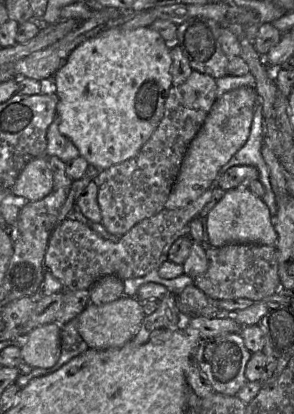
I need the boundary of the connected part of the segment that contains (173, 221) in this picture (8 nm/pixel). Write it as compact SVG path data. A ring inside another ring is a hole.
M212 188L187 206L175 210L163 209L158 214L133 226L118 242L102 238L80 221L68 218L52 231L44 256L47 271L61 282L64 289L84 290L105 276L116 276L121 280L139 278L159 268L159 260L169 239L198 217L212 198Z

